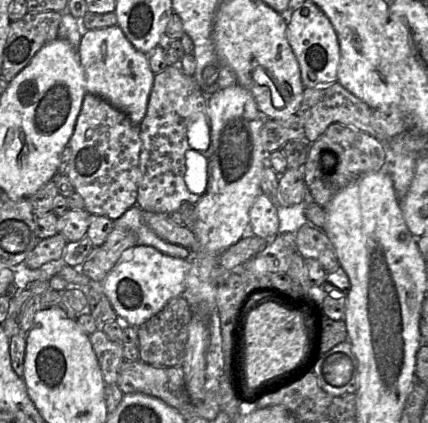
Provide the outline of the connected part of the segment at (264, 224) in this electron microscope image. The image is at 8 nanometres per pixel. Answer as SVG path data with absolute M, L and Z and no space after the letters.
M262 192L250 209L249 226L252 234L262 238L274 238L279 233L277 206Z

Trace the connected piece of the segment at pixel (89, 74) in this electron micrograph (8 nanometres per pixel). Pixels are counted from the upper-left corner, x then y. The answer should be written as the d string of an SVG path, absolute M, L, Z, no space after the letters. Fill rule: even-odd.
M117 24L88 30L81 38L78 54L85 72L87 93L108 101L139 125L146 114L154 81L148 55L135 49Z

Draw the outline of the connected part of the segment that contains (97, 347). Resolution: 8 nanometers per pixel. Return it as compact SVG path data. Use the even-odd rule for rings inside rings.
M100 328L89 335L89 339L105 384L117 384L119 368L124 362L123 344L111 341Z

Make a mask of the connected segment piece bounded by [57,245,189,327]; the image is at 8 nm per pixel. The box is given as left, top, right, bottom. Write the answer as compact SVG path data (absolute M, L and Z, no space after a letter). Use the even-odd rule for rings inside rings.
M135 245L123 252L119 262L102 282L94 282L80 269L60 263L57 275L68 282L67 288L80 289L85 293L92 283L101 283L101 288L110 301L117 316L130 326L138 327L163 309L175 297L185 291L185 279L189 271L187 259L176 258L152 246Z

